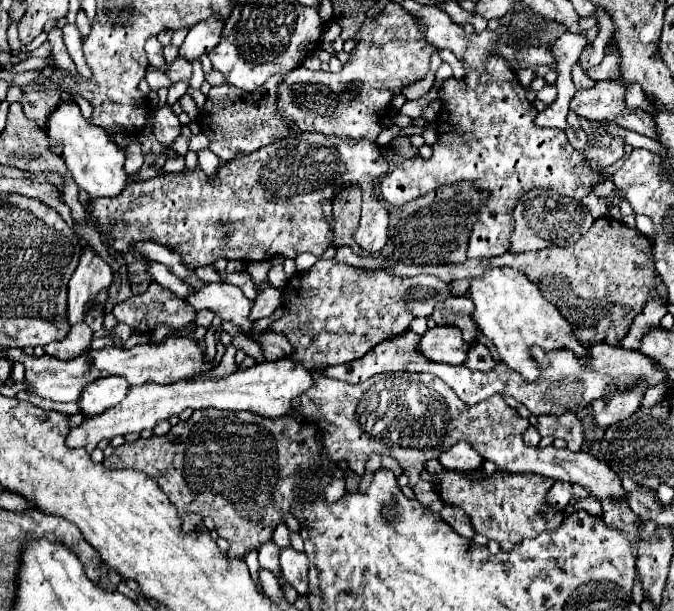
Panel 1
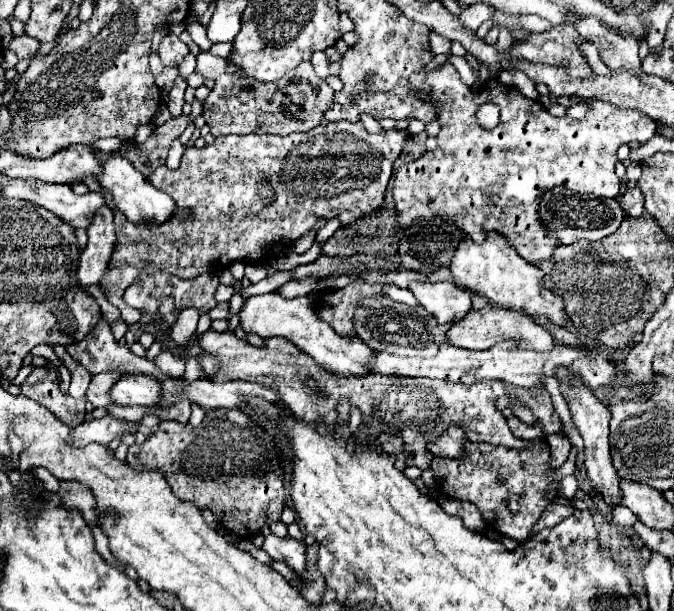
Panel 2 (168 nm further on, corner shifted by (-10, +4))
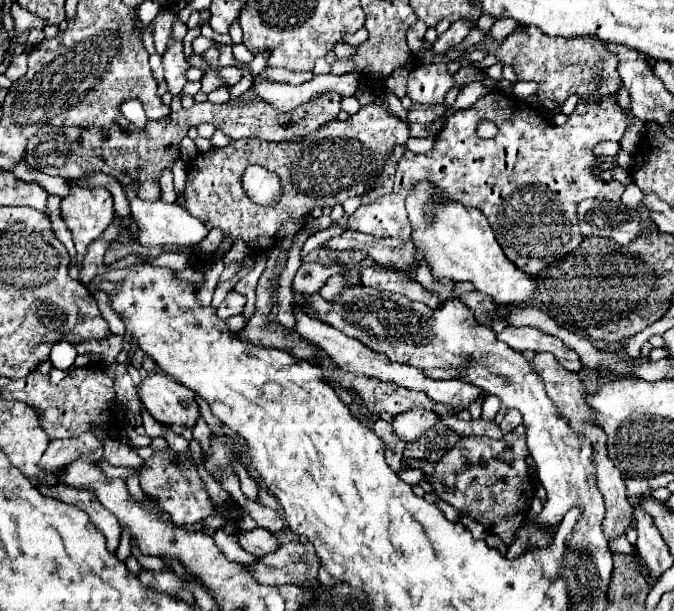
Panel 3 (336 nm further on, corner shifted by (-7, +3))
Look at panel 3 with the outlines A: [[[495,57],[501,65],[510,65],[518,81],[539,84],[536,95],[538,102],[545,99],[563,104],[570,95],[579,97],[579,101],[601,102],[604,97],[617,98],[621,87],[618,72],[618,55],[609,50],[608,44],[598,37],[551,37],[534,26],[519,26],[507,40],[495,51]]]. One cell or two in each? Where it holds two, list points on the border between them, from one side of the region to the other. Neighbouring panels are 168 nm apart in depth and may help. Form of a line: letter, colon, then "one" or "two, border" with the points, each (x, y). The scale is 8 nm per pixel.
A: one

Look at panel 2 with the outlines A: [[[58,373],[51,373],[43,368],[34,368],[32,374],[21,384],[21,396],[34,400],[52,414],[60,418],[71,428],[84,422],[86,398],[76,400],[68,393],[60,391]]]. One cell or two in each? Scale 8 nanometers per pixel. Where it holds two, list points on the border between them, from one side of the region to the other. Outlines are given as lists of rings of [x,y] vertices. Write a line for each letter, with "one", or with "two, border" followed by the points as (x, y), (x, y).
A: one

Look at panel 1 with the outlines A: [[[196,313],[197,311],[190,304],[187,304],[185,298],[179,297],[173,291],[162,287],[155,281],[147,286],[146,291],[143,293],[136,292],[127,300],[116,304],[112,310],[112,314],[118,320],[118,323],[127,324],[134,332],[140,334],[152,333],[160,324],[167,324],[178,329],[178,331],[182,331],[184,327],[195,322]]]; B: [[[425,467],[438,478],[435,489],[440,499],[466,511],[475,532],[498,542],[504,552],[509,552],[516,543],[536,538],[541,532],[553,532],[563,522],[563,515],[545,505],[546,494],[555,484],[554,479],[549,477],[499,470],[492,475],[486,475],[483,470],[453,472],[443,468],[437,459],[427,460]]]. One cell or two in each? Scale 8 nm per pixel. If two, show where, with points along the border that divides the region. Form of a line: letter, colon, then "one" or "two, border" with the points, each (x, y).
A: one
B: one

